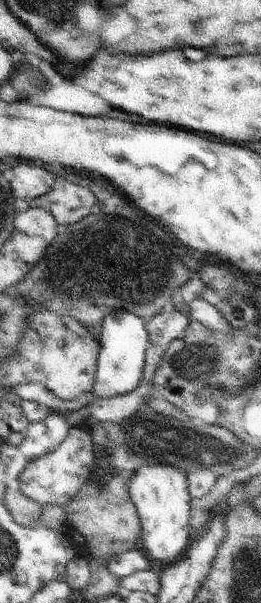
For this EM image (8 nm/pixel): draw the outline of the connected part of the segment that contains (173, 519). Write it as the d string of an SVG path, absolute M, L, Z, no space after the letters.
M167 463L141 465L132 476L130 497L138 512L142 537L139 547L150 559L174 563L189 548L192 528L190 525L191 495L188 491L188 472Z

